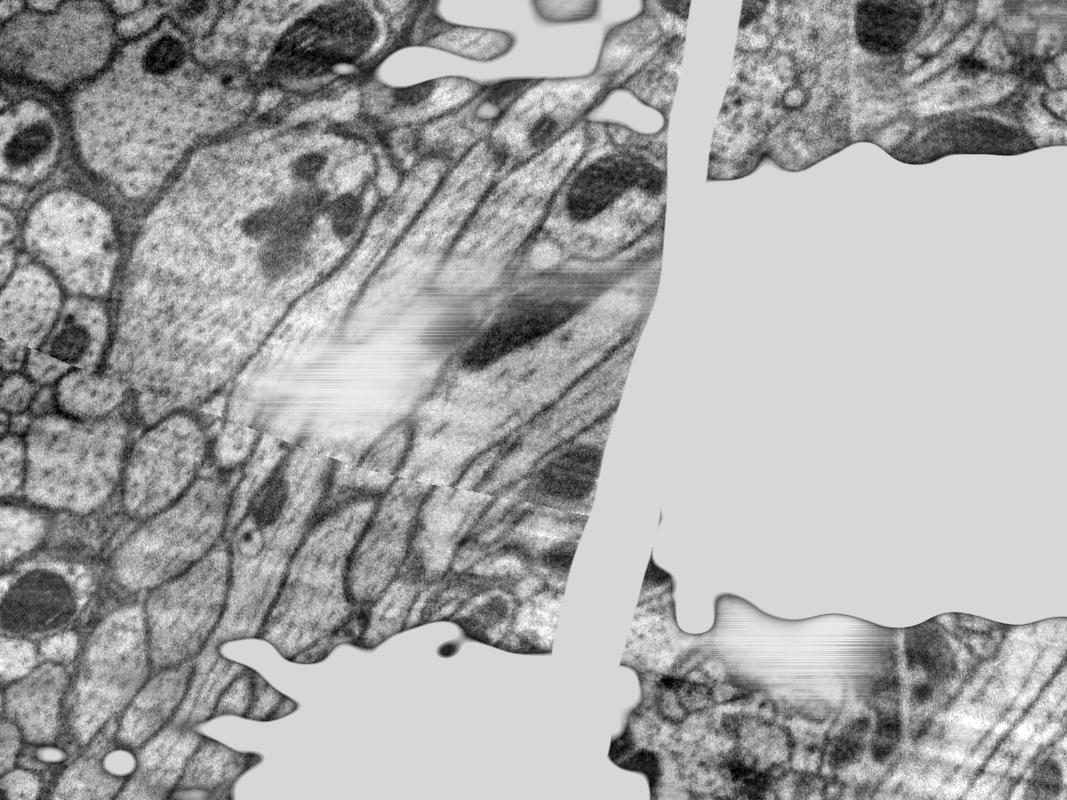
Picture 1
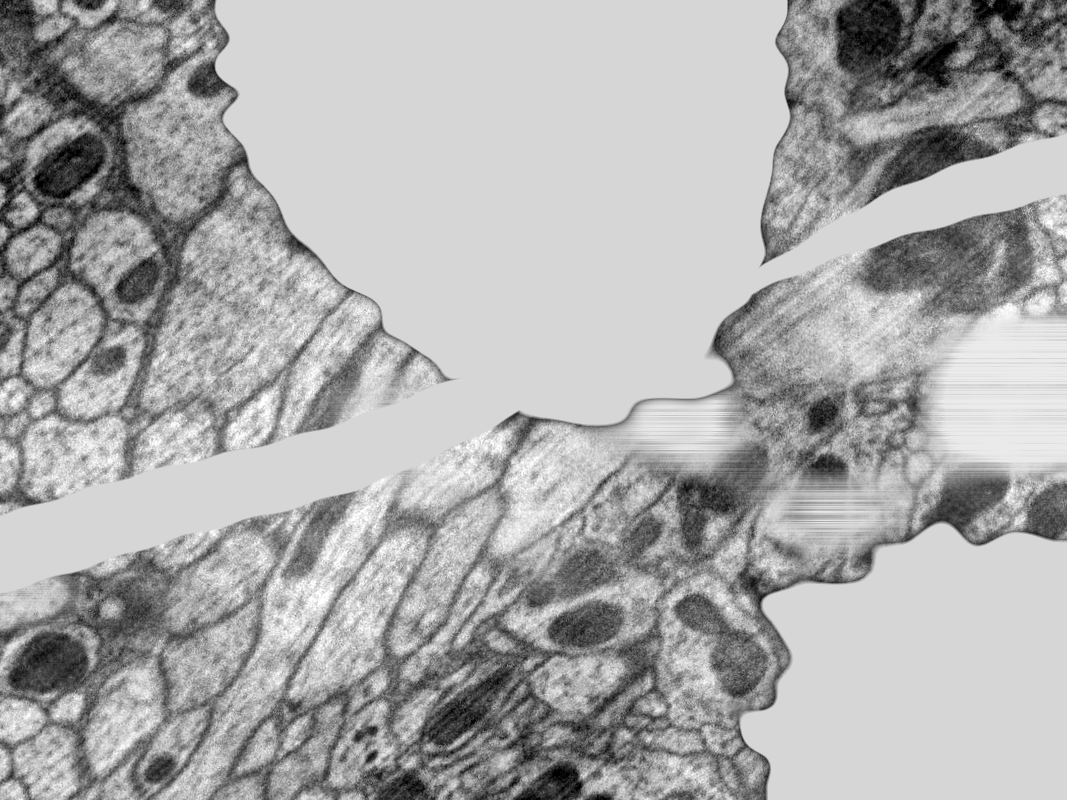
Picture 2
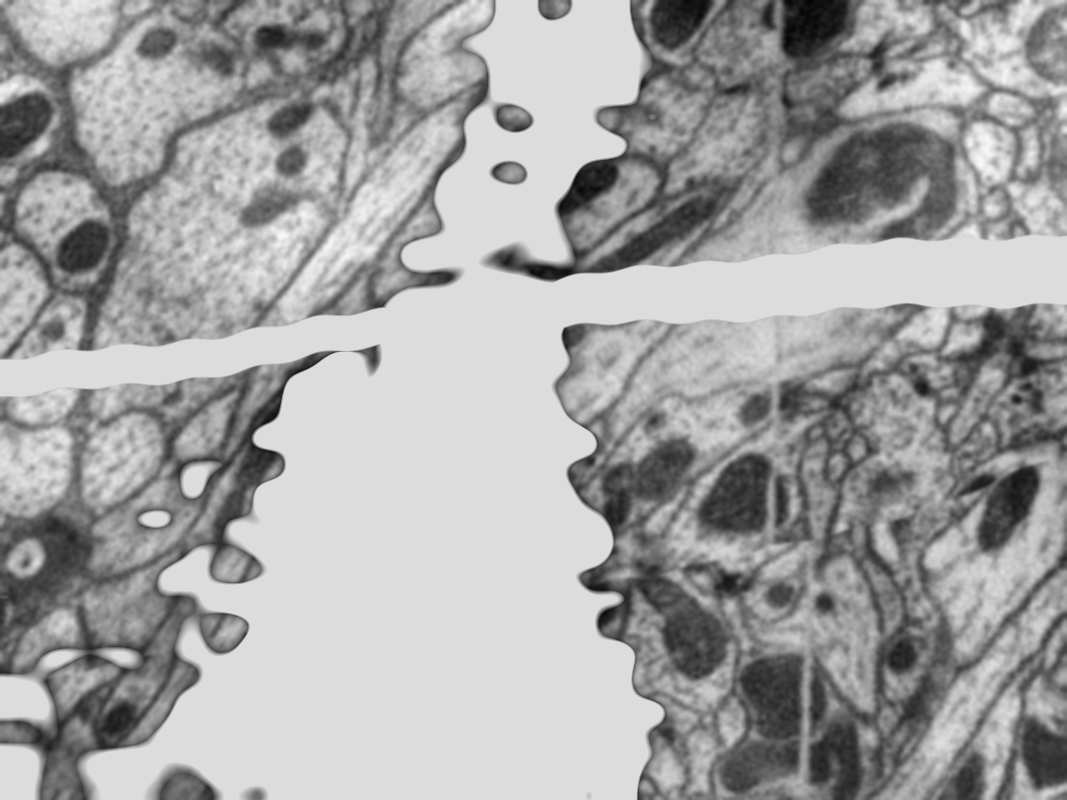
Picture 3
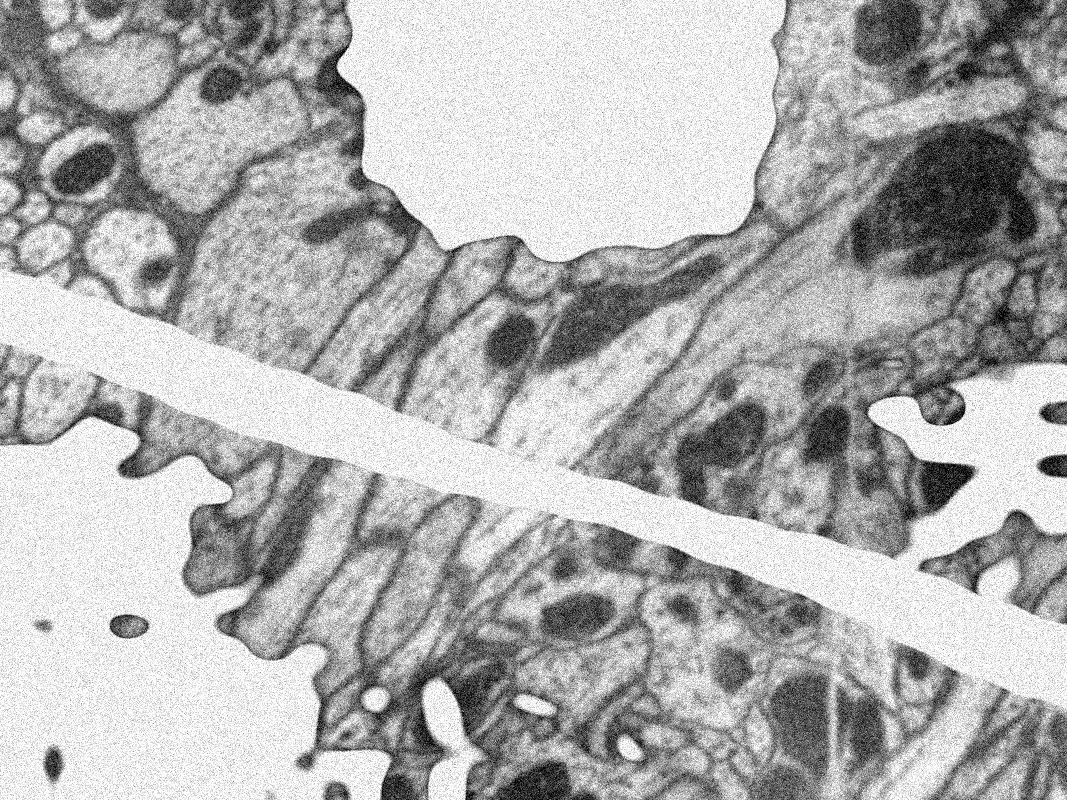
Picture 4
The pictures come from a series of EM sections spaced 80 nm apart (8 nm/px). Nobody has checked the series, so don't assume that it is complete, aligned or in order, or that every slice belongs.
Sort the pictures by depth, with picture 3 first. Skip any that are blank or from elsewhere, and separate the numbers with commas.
3, 2, 4, 1

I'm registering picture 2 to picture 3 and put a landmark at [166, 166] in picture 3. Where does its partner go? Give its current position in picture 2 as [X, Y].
[224, 195]

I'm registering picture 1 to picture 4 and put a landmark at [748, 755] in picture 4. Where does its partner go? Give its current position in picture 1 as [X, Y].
[818, 706]

